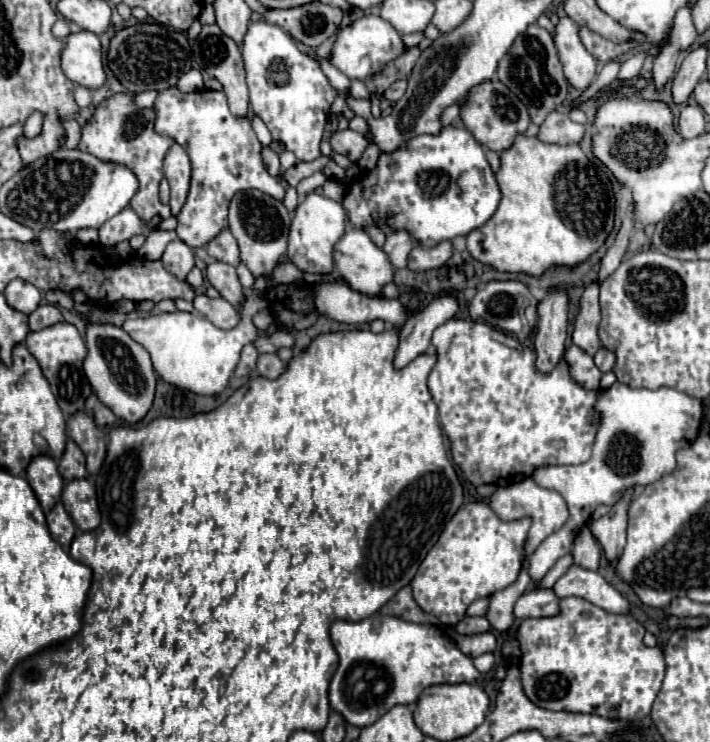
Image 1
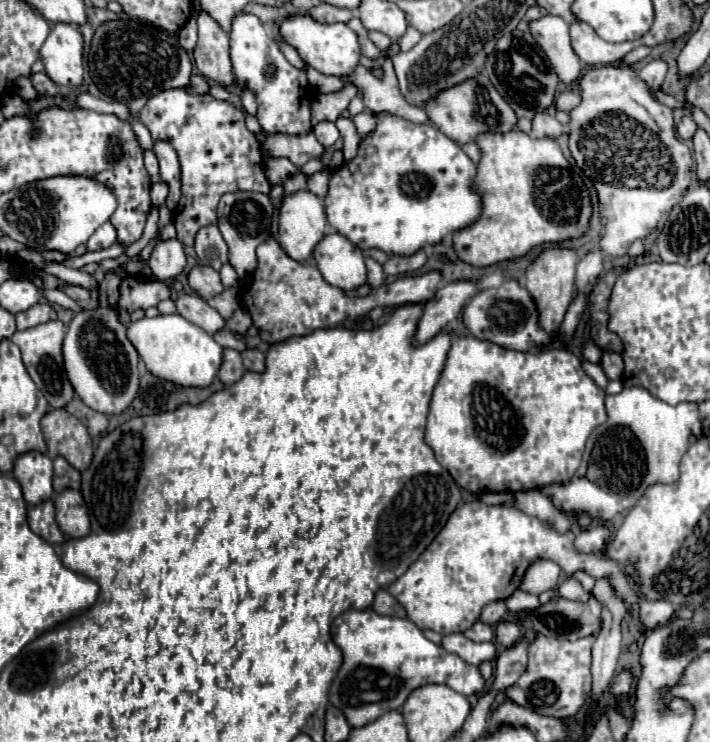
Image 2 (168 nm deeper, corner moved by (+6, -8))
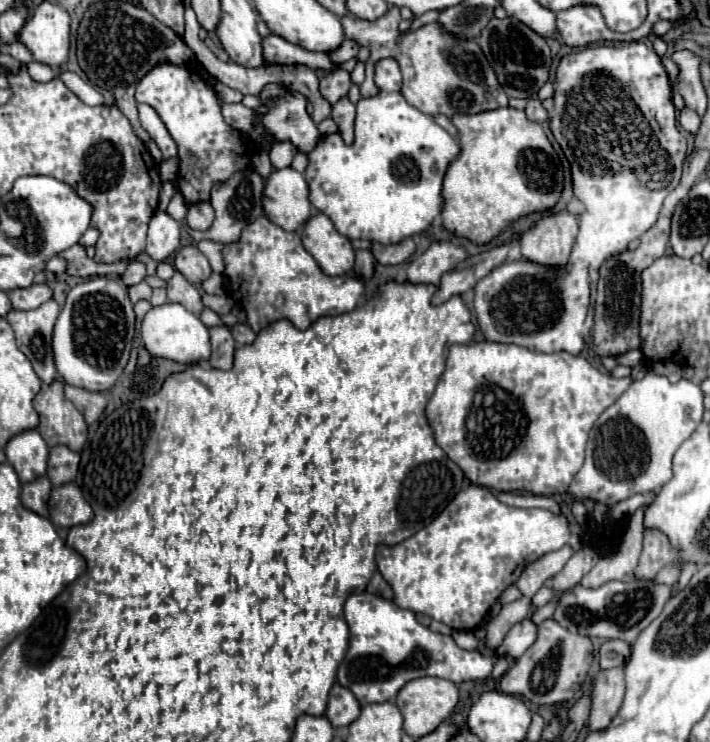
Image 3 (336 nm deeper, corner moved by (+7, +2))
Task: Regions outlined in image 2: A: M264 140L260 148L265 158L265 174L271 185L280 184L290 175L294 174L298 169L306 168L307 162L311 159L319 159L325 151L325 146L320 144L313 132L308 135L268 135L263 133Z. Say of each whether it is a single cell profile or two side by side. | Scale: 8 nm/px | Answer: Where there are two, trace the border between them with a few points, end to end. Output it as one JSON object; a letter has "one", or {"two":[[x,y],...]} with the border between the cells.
{"A":{"two":[[265,158],[284,157],[299,168]]}}

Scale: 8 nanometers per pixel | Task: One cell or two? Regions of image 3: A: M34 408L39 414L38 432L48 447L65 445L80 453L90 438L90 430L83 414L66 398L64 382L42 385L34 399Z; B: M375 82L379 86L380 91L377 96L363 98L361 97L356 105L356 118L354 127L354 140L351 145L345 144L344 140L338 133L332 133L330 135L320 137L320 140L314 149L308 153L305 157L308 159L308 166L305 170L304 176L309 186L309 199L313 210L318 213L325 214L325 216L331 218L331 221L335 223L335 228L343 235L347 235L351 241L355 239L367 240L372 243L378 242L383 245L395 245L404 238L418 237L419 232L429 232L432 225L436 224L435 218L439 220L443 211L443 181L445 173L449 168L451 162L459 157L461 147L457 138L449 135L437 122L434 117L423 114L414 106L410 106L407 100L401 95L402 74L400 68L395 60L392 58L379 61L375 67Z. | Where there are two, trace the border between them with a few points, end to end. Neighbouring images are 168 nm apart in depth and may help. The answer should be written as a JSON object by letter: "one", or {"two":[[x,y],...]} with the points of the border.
{"A":"one","B":"one"}

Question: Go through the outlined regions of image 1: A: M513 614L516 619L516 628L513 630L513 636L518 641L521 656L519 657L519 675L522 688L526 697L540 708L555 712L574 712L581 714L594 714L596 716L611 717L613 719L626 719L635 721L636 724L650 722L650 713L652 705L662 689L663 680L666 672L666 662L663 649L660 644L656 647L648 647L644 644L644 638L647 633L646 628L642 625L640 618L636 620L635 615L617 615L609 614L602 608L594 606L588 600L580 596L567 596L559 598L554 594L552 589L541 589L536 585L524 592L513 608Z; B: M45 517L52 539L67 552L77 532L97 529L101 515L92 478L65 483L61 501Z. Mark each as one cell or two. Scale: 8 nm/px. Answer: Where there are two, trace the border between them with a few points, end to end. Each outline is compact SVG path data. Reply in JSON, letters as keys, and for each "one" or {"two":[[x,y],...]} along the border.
{"A":{"two":[[559,599],[558,610],[553,615],[528,617],[517,622]]},"B":{"two":[[62,501],[63,508],[78,531]]}}

